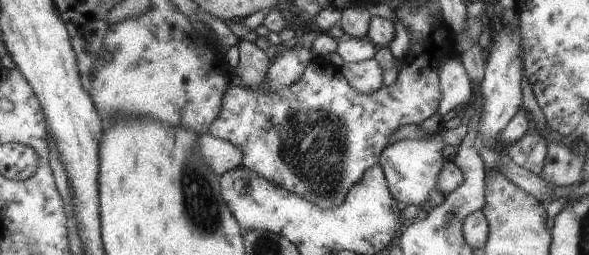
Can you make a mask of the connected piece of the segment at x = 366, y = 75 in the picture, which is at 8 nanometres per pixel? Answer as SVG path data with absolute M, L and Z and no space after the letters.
M377 57L358 63L341 65L339 71L348 85L359 94L369 94L382 87L380 63Z

